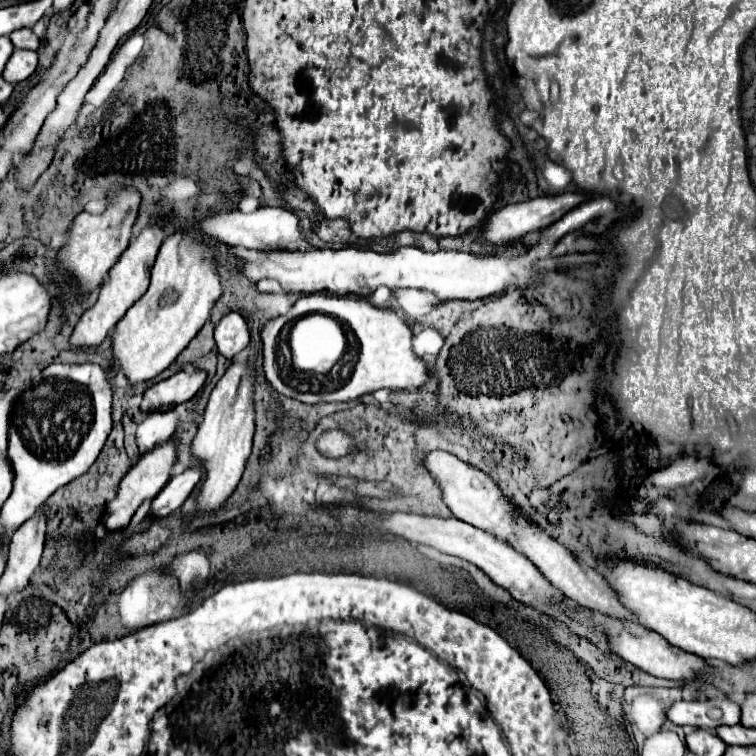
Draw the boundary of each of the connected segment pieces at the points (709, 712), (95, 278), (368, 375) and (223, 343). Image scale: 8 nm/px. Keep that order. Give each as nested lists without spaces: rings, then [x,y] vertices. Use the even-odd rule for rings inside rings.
[[[724,696],[712,700],[676,700],[666,712],[666,718],[678,726],[718,728],[722,724],[740,722],[740,706]]]
[[[122,188],[122,192],[110,192],[108,198],[110,198],[110,204],[108,204],[106,212],[102,212],[98,216],[94,216],[94,214],[76,216],[76,220],[70,228],[68,242],[60,248],[60,252],[56,256],[58,270],[70,272],[80,286],[80,294],[84,294],[84,296],[92,294],[104,282],[112,264],[116,264],[118,258],[122,256],[122,252],[128,248],[132,224],[136,220],[138,206],[140,206],[140,194],[134,192],[134,188]]]
[[[306,294],[298,300],[286,316],[278,316],[270,320],[262,328],[262,344],[264,344],[264,374],[268,382],[284,396],[296,398],[306,404],[318,402],[336,402],[336,400],[358,400],[364,394],[372,394],[374,390],[388,388],[388,390],[418,390],[422,388],[430,374],[426,362],[412,350],[412,328],[406,320],[396,314],[392,308],[376,308],[364,298],[348,298],[348,296],[334,296],[334,294]],[[310,312],[326,312],[336,320],[342,320],[354,336],[356,348],[354,354],[342,356],[338,364],[326,376],[314,376],[314,372],[294,370],[290,364],[288,354],[280,354],[278,348],[278,334],[286,322],[292,320],[292,314],[310,314]],[[322,396],[322,400],[320,400]]]
[[[238,312],[226,314],[214,330],[214,340],[216,340],[218,352],[222,356],[226,356],[228,360],[232,360],[250,342],[250,332],[248,332],[246,320]]]

